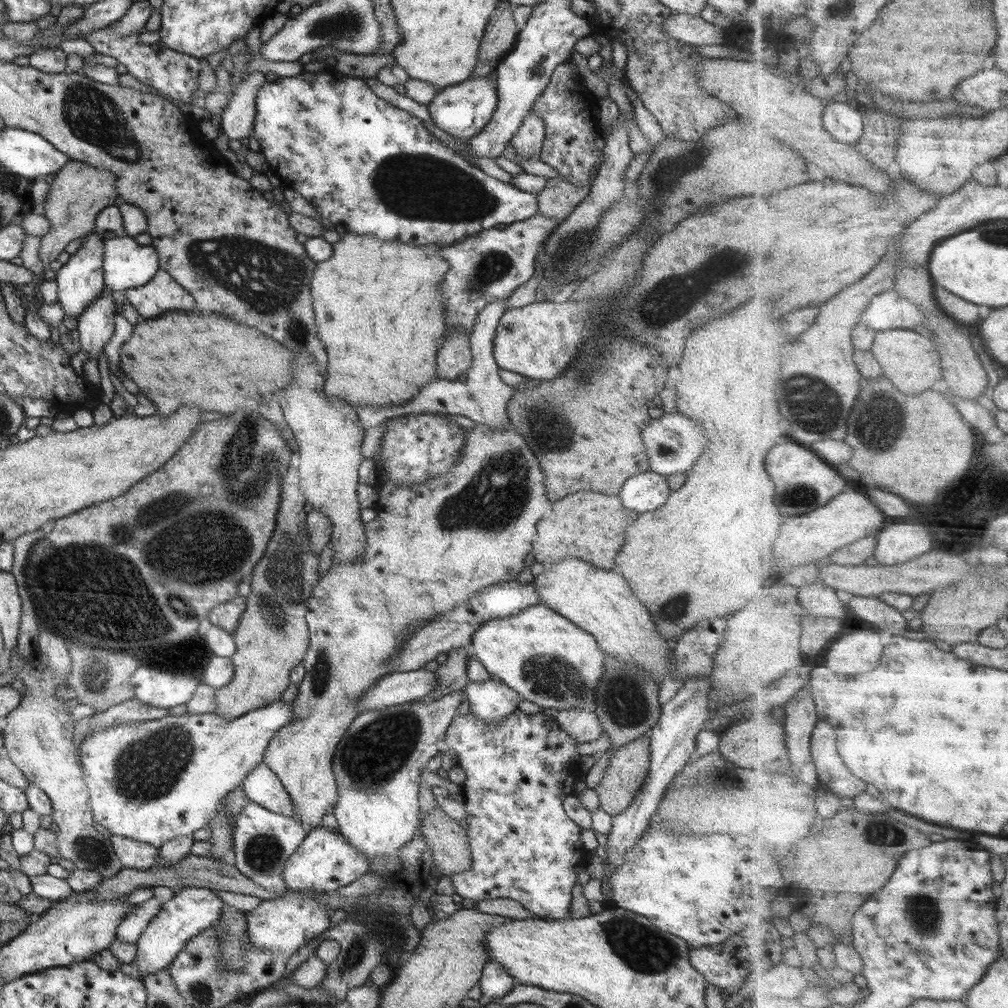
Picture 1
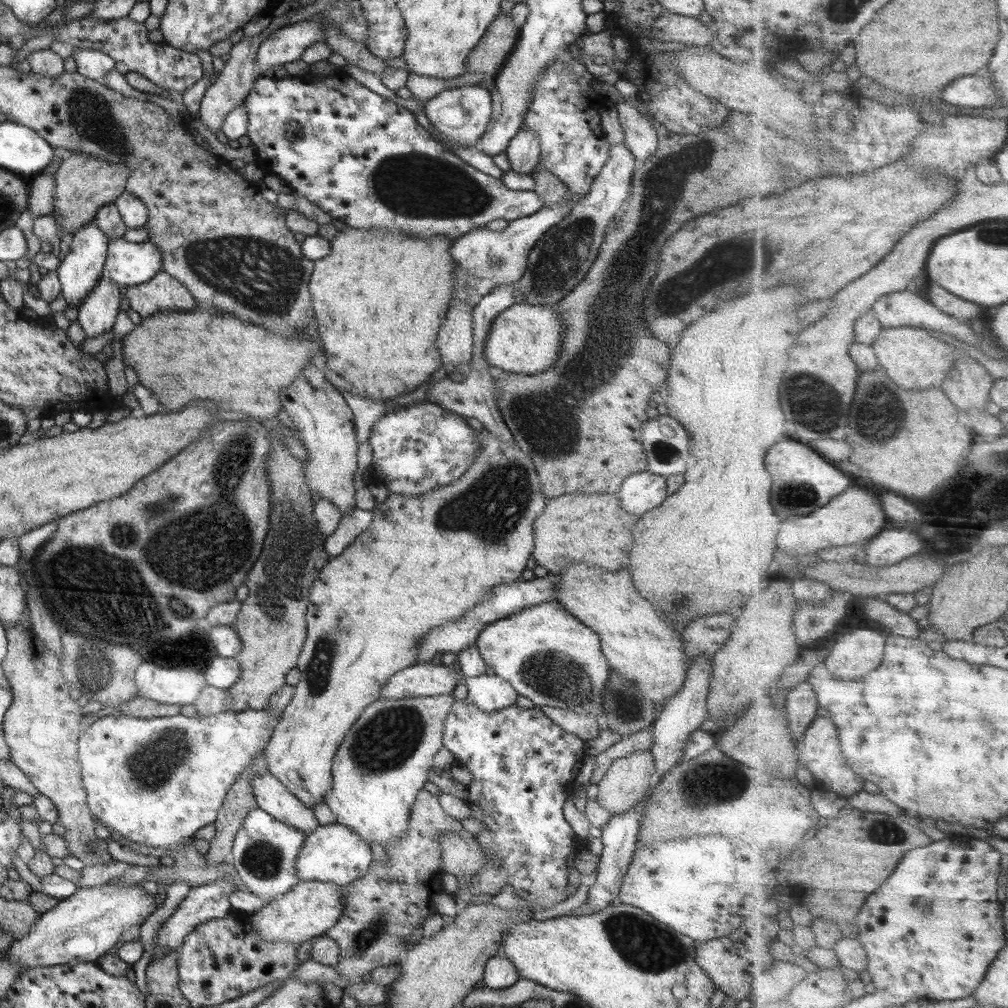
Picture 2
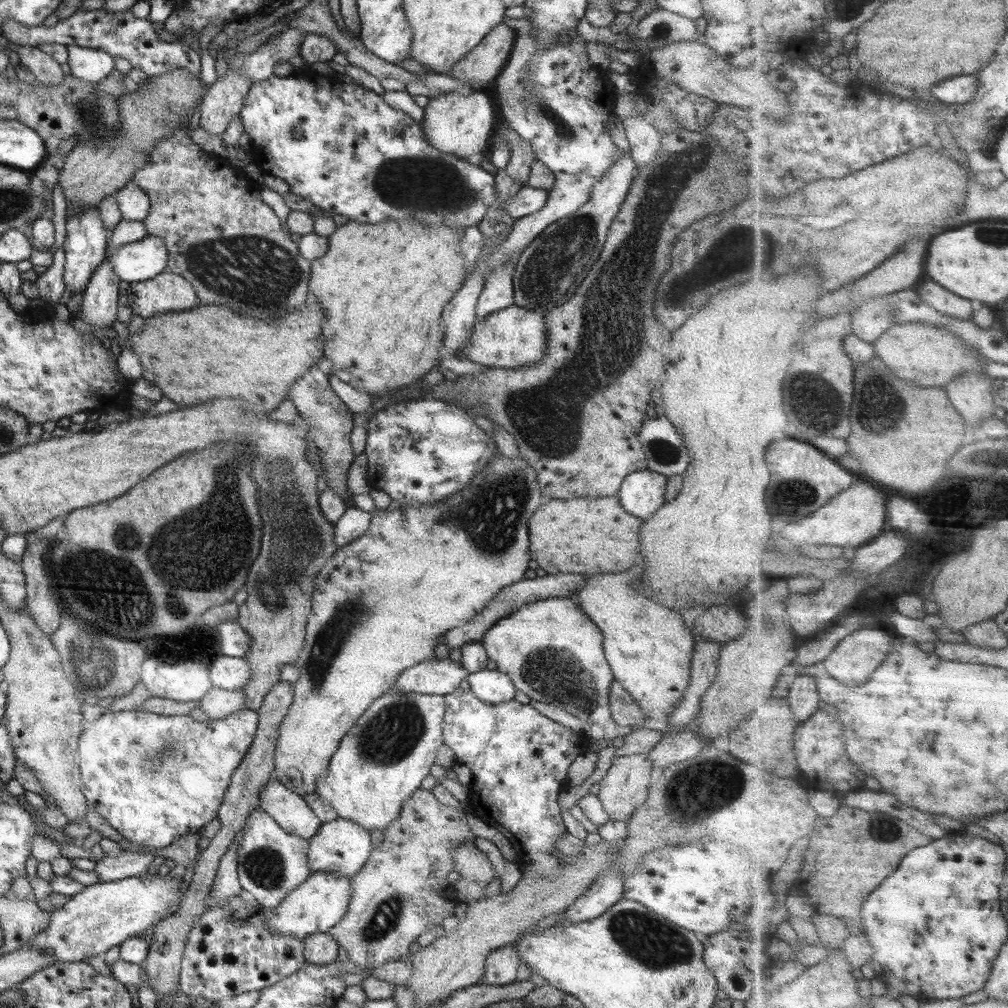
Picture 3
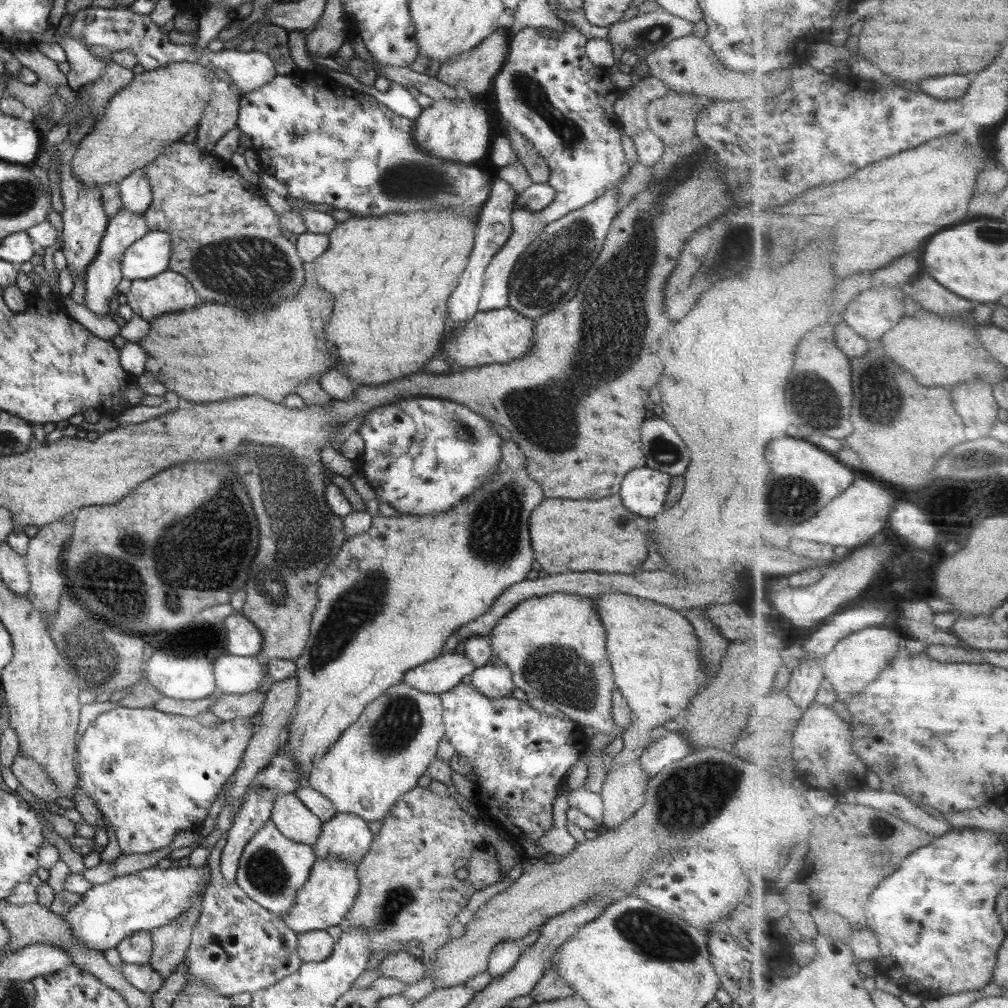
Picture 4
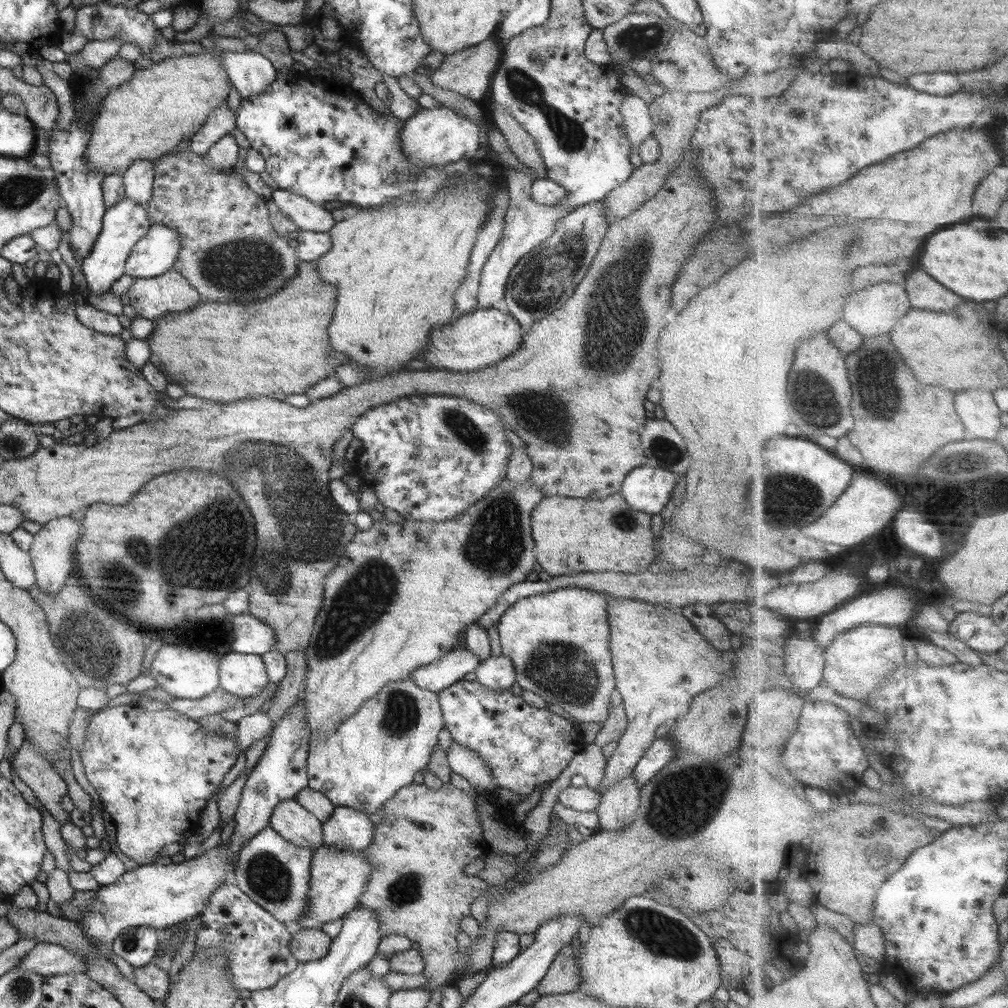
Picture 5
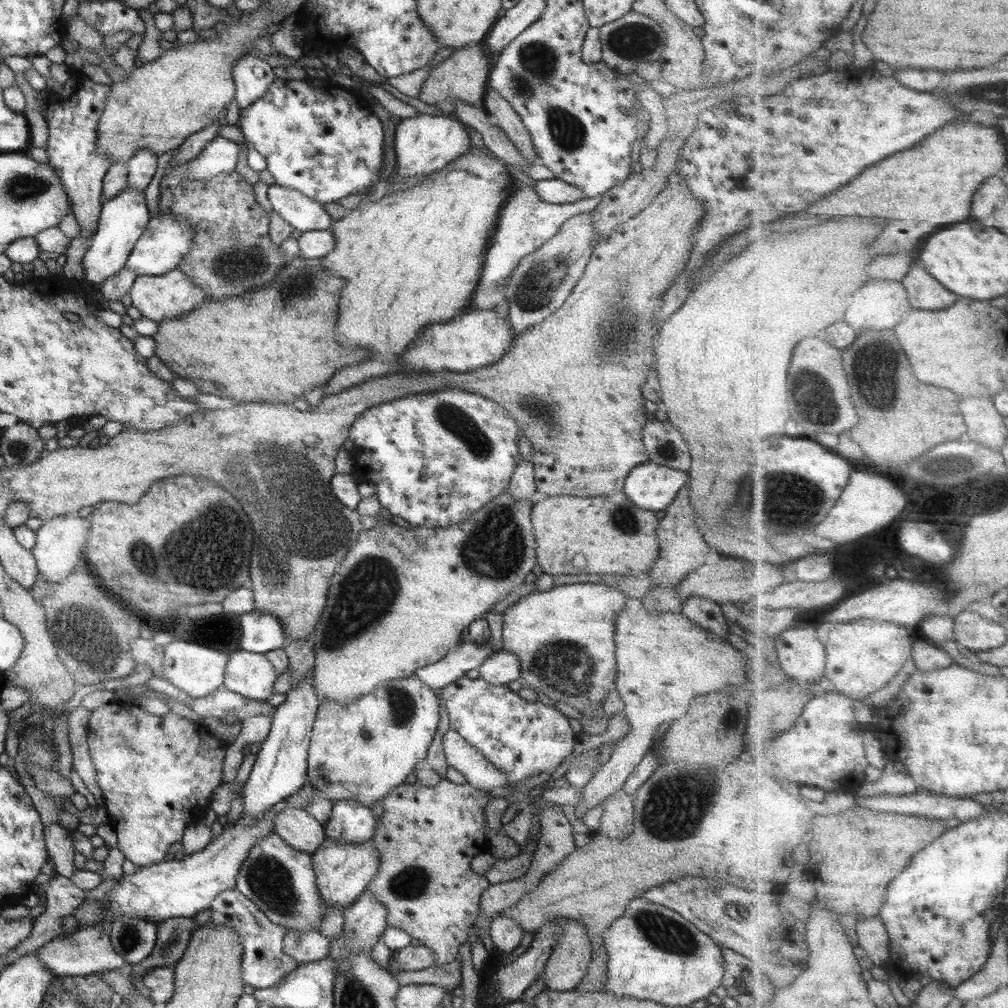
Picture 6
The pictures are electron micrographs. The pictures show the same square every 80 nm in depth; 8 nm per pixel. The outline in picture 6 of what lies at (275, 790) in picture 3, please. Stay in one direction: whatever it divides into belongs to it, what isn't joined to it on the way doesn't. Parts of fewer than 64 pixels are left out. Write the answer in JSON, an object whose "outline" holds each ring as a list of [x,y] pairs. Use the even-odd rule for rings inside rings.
{"outline":[[[287,806],[274,817],[275,833],[294,850],[314,853],[326,840],[326,831],[306,809]]]}

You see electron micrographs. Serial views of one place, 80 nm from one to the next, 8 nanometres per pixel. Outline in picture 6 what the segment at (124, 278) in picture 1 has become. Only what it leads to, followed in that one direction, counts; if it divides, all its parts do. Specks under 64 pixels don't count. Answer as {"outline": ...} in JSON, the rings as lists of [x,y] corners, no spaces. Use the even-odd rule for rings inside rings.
{"outline":[[[154,215],[147,225],[146,232],[134,245],[125,266],[140,276],[160,276],[176,269],[193,245],[194,230],[184,219],[170,215]]]}

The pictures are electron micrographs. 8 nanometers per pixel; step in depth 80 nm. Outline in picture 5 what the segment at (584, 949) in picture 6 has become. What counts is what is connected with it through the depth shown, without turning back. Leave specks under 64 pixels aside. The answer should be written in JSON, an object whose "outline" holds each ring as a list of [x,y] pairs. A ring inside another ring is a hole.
{"outline":[[[578,936],[572,944],[562,949],[554,958],[550,969],[538,984],[538,994],[572,993],[580,988],[579,968],[576,966],[576,948],[572,945],[579,942]]]}

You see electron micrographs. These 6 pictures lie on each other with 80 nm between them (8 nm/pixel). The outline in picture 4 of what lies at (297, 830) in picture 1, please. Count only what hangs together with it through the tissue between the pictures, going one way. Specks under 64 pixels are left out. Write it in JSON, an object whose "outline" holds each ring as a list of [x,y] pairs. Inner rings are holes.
{"outline":[[[269,820],[244,847],[239,858],[235,883],[260,906],[282,918],[294,906],[296,893],[307,881],[316,861],[313,847],[286,838]]]}

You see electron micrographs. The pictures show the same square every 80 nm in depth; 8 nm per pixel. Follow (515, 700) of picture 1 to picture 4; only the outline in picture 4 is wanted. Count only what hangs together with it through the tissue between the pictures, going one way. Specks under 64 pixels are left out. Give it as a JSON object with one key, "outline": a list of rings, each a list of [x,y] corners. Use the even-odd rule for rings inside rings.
{"outline":[[[500,660],[476,667],[471,675],[474,685],[484,696],[502,698],[512,695],[515,688],[511,670]]]}

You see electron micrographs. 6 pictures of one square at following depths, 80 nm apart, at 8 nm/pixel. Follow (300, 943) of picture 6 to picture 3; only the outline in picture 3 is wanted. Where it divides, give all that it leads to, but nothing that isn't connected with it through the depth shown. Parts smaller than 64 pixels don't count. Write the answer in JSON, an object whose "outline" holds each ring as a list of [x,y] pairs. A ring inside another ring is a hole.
{"outline":[[[329,932],[310,934],[304,938],[303,942],[303,956],[306,963],[311,966],[336,962],[338,957],[342,955],[340,945]]]}

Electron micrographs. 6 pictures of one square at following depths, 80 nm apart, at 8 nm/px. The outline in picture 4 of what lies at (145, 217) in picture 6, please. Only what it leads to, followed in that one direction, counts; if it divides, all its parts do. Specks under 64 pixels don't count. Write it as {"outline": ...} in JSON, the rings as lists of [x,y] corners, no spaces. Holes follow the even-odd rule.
{"outline":[[[122,207],[114,216],[108,219],[106,234],[99,244],[98,254],[85,270],[86,295],[83,302],[92,312],[102,315],[112,315],[109,307],[110,299],[118,295],[117,286],[123,279],[121,260],[123,254],[144,235],[149,229],[143,214],[132,212]]]}

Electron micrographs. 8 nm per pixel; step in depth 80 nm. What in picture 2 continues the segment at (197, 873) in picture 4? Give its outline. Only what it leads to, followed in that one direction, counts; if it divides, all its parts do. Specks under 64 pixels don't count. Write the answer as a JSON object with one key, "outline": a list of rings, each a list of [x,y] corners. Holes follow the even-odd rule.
{"outline":[[[108,883],[79,888],[70,898],[62,899],[50,911],[42,913],[40,919],[30,928],[30,933],[13,941],[2,958],[15,965],[22,965],[25,969],[74,962],[96,964],[99,958],[111,952],[126,929],[142,925],[156,910],[155,895],[146,893],[140,883]]]}

